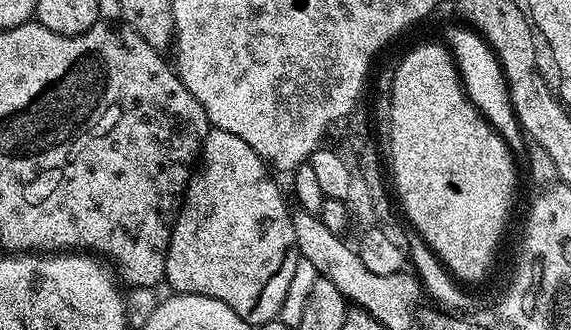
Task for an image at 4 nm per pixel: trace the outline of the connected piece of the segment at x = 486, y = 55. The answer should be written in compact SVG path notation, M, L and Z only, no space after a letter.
M456 25L446 31L446 43L450 50L454 64L458 68L463 89L491 126L501 135L502 140L510 149L511 157L517 164L524 165L528 162L528 141L521 125L514 114L511 103L510 89L507 87L506 74L498 61L494 50L487 44L485 38L469 26Z

